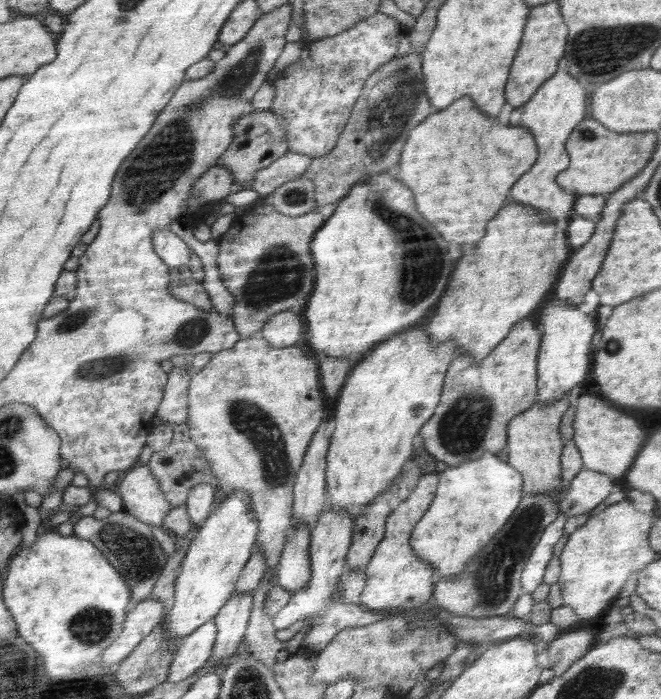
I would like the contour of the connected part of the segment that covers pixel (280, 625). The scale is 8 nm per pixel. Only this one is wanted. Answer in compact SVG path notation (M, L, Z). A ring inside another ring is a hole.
M328 504L324 508L324 512L317 520L317 525L312 528L311 543L309 548L310 554L310 580L307 585L300 590L293 591L293 595L289 598L289 601L276 613L274 614L274 626L278 630L288 628L292 626L294 622L300 622L300 620L306 620L306 636L302 640L299 649L305 648L305 650L313 650L313 652L320 652L337 636L341 630L348 627L361 627L378 622L384 617L390 617L392 615L386 615L381 610L375 612L374 610L366 610L362 606L355 604L343 603L340 599L335 599L335 592L339 588L339 581L345 571L345 563L348 561L348 554L350 546L353 544L353 517L347 510L333 510Z

